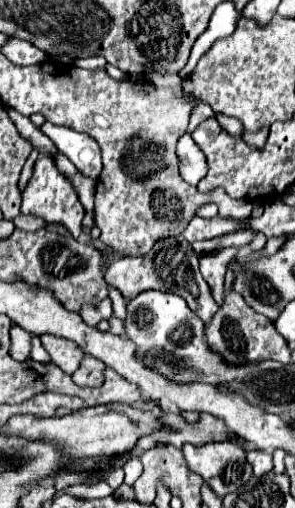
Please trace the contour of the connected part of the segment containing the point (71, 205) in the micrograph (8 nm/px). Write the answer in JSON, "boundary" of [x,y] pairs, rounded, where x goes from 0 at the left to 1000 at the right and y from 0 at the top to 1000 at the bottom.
{"boundary":[[[139,299],[132,315],[119,323],[119,339],[112,350],[98,354],[92,370],[78,374],[78,402],[71,402],[71,421],[119,421],[153,429],[166,441],[193,437],[214,441],[254,469],[275,461],[275,433],[288,425],[288,413],[268,398],[268,386],[254,378],[254,366],[241,362],[241,354],[227,346],[214,346],[200,339],[200,331],[186,327],[186,315],[166,299]]]}

